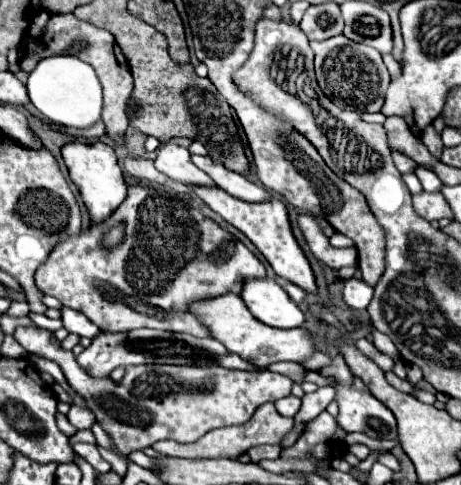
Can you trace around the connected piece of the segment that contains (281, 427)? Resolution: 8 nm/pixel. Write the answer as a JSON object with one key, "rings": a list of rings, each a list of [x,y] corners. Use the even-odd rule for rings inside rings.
{"rings":[[[265,403],[261,405],[255,415],[245,423],[245,425],[237,425],[237,427],[219,427],[213,429],[209,433],[205,433],[199,441],[195,443],[175,443],[175,441],[157,441],[153,445],[155,451],[167,453],[167,455],[175,455],[175,457],[209,457],[209,459],[229,459],[235,455],[245,453],[251,447],[257,445],[265,445],[265,443],[281,443],[281,439],[293,429],[293,419],[283,417],[277,413],[273,403]]]}

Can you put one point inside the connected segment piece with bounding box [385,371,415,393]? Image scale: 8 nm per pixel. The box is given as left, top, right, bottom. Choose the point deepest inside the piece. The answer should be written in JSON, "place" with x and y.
{"place":[401,385]}

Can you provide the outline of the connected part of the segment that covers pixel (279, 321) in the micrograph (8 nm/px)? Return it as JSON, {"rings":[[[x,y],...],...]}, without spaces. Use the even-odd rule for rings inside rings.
{"rings":[[[263,277],[243,281],[241,299],[251,315],[269,327],[293,329],[301,327],[305,321],[301,309],[291,301],[291,297],[275,279]]]}

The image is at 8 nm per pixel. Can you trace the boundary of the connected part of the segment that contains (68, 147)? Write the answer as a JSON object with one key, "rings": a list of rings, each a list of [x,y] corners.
{"rings":[[[69,141],[63,145],[61,149],[63,153],[63,161],[69,169],[69,175],[73,179],[73,183],[79,187],[81,197],[91,213],[91,221],[99,223],[103,221],[107,215],[111,215],[119,203],[123,201],[123,197],[127,195],[127,185],[123,179],[123,171],[117,165],[117,157],[115,151],[105,145],[105,143],[79,143],[79,141]]]}

